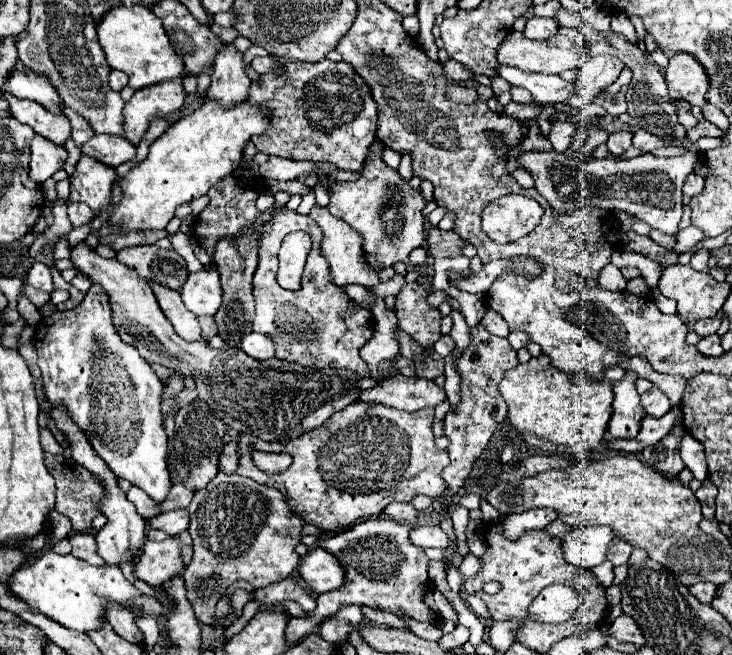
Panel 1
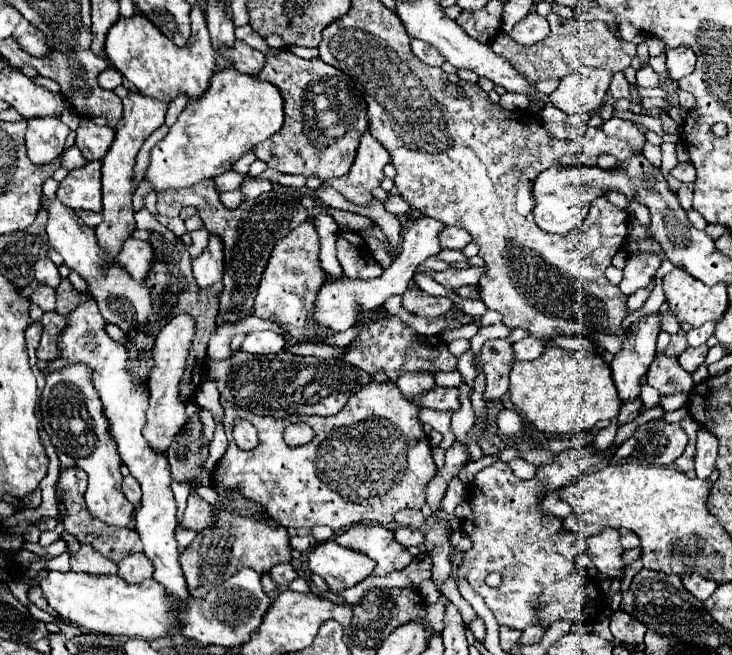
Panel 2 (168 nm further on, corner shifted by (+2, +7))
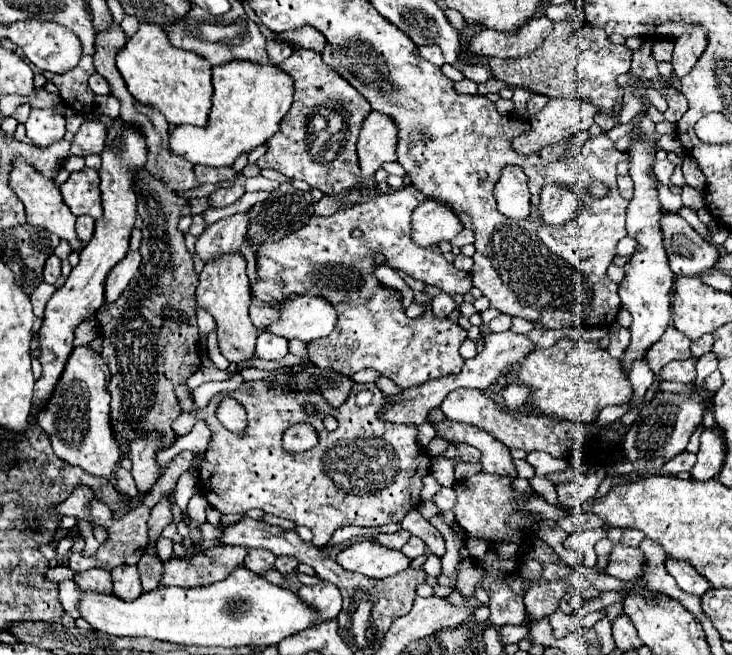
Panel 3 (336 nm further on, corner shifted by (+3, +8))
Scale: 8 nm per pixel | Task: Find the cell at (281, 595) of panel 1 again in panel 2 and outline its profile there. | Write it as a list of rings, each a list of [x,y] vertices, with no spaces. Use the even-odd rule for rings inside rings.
[[[291,563],[275,565],[269,573],[271,573],[271,577],[277,581],[277,585],[279,585],[281,589],[285,589],[285,587],[287,587],[295,577],[297,577],[297,573],[295,573],[295,569],[293,569]]]

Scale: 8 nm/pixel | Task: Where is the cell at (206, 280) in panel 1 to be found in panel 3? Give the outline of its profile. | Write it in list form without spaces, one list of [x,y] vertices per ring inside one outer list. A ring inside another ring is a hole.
[[[234,214],[210,224],[196,242],[196,256],[204,264],[208,264],[210,260],[216,260],[220,254],[238,252],[244,242],[248,224],[250,220],[246,214]]]

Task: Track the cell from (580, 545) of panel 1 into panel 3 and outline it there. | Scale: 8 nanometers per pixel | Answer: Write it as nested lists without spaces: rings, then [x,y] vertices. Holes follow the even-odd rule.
[[[614,544],[606,564],[606,574],[632,582],[642,576],[642,562],[644,562],[644,554],[638,548]]]

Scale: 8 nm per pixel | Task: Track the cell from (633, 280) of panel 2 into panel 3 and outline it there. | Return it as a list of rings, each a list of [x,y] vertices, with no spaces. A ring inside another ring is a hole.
[[[644,118],[634,126],[634,130],[642,130],[646,134],[644,142],[636,142],[628,148],[630,154],[630,178],[634,180],[634,200],[630,202],[626,210],[626,230],[628,236],[636,240],[636,252],[632,258],[624,264],[624,278],[618,286],[618,294],[622,300],[622,308],[626,308],[632,314],[632,340],[630,346],[624,350],[624,356],[620,360],[624,374],[630,374],[634,360],[642,358],[652,344],[660,340],[664,330],[670,324],[670,288],[674,284],[674,272],[668,266],[666,250],[662,244],[662,234],[658,226],[660,218],[660,202],[658,202],[658,192],[656,184],[650,176],[652,172],[652,162],[654,162],[654,152],[656,152],[656,136],[654,136],[654,122],[650,118]]]

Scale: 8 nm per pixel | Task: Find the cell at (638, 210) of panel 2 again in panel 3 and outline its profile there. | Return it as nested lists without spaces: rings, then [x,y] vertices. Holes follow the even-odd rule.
[[[620,176],[618,178],[618,188],[620,188],[620,196],[624,198],[624,200],[632,200],[632,196],[634,196],[634,184],[632,184],[632,178],[630,176]]]

